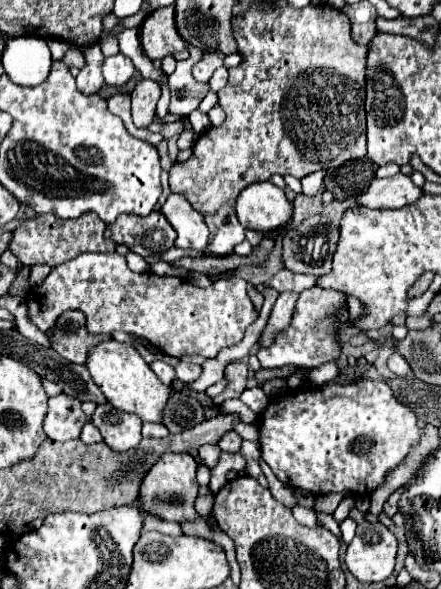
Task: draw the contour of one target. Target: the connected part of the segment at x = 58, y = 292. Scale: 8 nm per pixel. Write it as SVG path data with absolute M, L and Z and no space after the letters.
M86 252L74 260L68 260L66 264L52 268L42 286L30 288L26 304L28 304L28 318L42 332L50 332L56 318L62 312L80 310L86 316L86 328L90 334L110 334L114 330L124 330L126 334L152 342L160 352L176 358L184 354L200 354L206 358L216 358L222 348L238 344L244 336L244 330L260 314L246 294L246 280L238 276L220 276L214 280L212 286L200 288L186 278L156 276L152 272L136 274L126 266L126 258L118 252L112 254Z

